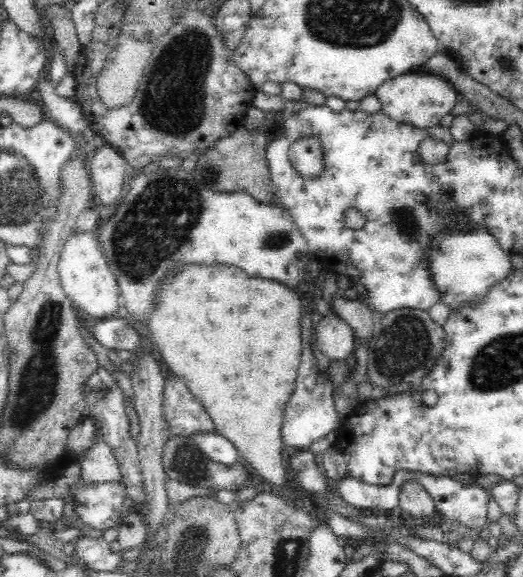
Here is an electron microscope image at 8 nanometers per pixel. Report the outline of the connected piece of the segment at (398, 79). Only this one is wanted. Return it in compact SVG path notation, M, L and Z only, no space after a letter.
M408 71L382 82L375 94L381 104L381 112L399 124L410 124L422 131L439 125L440 119L450 113L458 102L459 93L444 78L422 71Z

